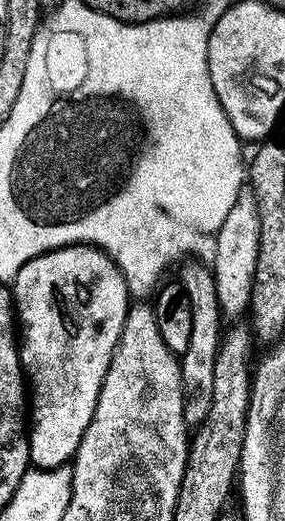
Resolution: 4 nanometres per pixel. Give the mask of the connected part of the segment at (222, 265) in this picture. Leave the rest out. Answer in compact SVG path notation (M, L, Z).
M242 192L235 204L231 204L223 220L223 228L219 228L211 246L211 269L221 313L229 320L242 319L249 308L251 288L255 284L255 264L259 261L259 208L252 192Z

